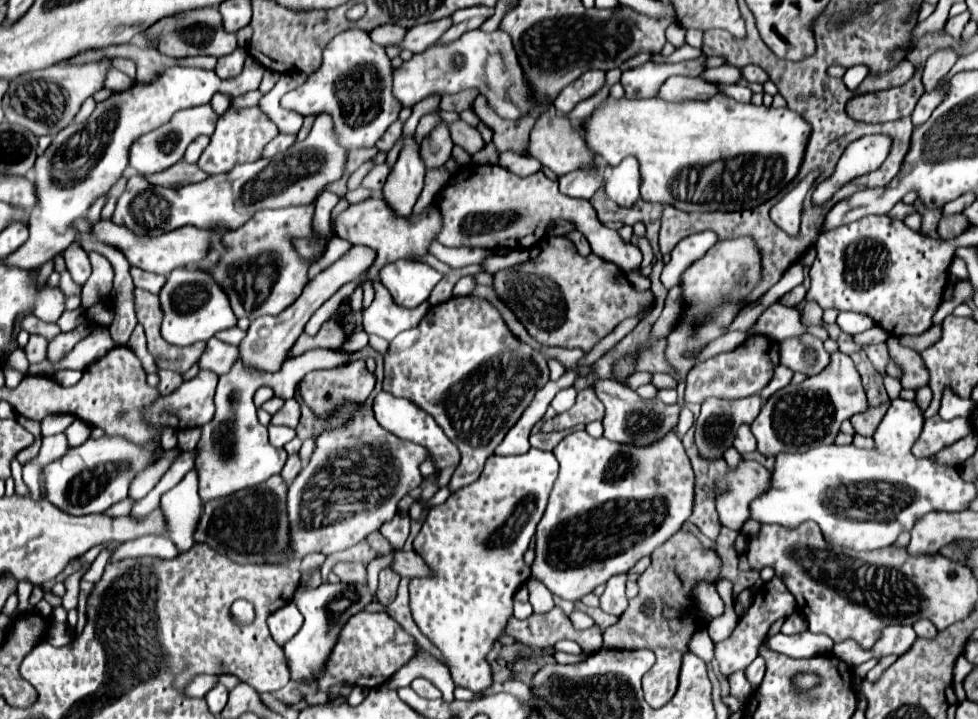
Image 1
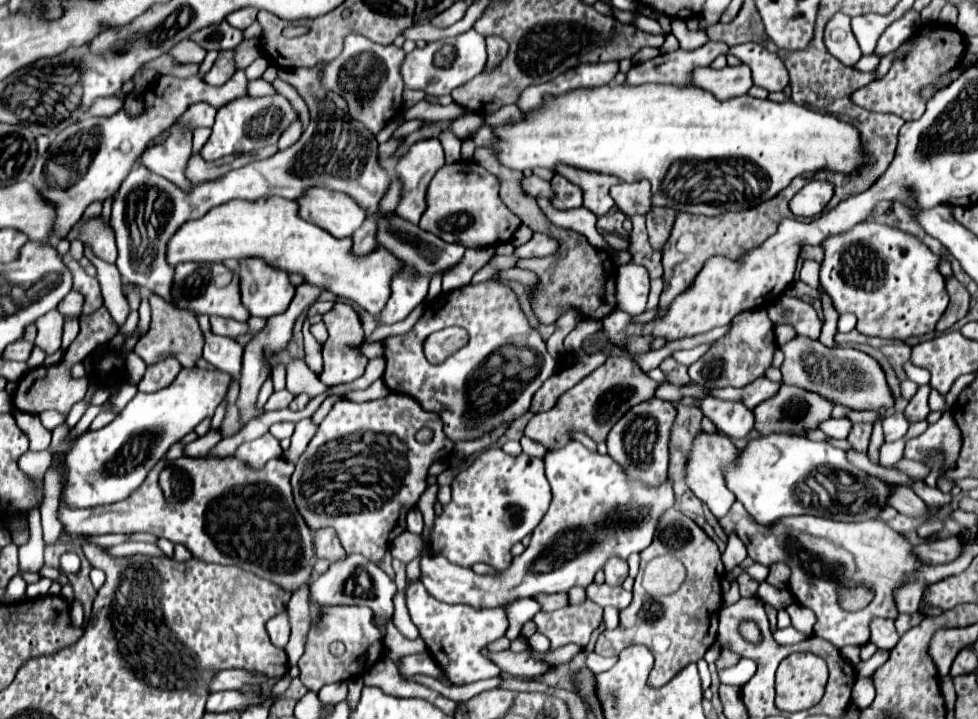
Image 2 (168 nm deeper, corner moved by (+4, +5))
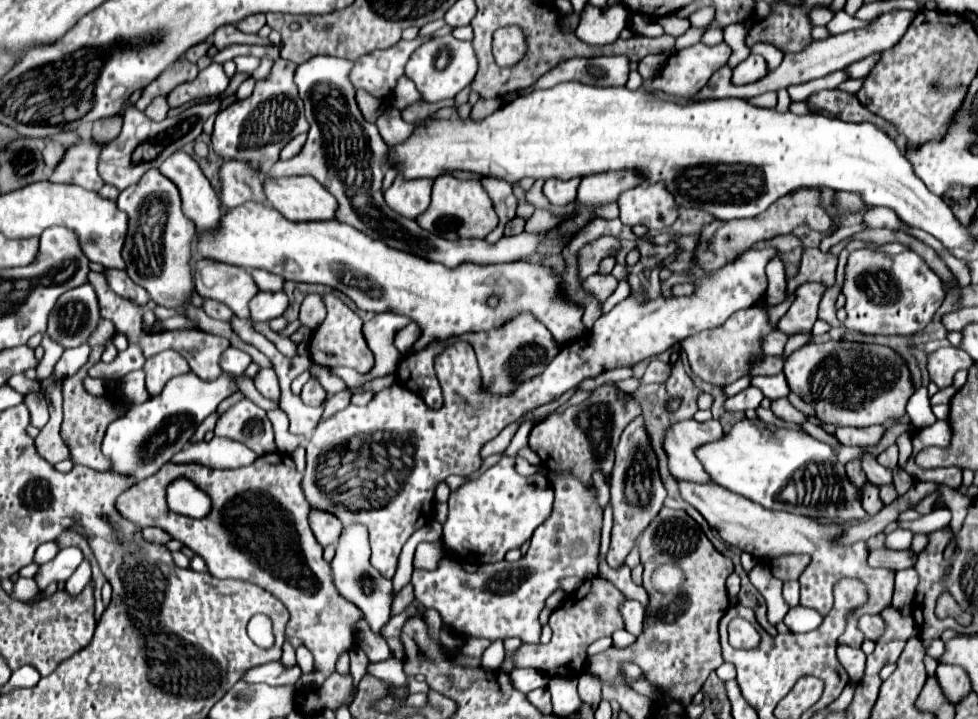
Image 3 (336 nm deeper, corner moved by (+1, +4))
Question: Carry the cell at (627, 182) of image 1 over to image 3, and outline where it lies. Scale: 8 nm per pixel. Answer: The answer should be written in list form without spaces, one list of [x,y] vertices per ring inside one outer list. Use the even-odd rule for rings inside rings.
[[[640,184],[618,198],[620,220],[626,226],[644,226],[646,230],[664,230],[678,220],[674,196],[662,184]]]

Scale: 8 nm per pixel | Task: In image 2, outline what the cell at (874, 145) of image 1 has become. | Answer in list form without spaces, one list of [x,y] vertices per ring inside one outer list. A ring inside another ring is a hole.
[[[813,179],[791,199],[789,207],[797,217],[815,217],[825,209],[829,199],[833,197],[833,191],[835,185],[831,181]]]

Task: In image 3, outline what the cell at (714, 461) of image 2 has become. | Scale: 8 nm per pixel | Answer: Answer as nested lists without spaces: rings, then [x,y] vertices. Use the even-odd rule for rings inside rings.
[[[682,420],[670,424],[664,432],[664,452],[668,456],[668,468],[674,478],[686,478],[690,482],[712,482],[710,476],[702,470],[698,458],[694,458],[694,448],[714,442],[722,438],[722,426],[718,420],[696,422],[696,420]]]

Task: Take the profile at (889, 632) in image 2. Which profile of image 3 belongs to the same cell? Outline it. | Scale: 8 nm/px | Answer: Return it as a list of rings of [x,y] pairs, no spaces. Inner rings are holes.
[[[864,614],[858,618],[858,628],[862,630],[862,634],[870,640],[878,638],[878,634],[882,634],[884,630],[884,622],[880,616],[870,616],[870,614]]]

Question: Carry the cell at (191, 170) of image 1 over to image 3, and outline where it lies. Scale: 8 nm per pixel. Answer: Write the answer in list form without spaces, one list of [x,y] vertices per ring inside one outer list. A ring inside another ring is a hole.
[[[228,160],[220,168],[222,178],[222,202],[228,208],[242,206],[244,202],[266,202],[260,182],[252,172],[252,164]]]

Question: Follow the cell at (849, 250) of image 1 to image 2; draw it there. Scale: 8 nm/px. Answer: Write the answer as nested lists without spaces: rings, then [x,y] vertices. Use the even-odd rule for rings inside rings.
[[[865,221],[853,225],[849,231],[827,237],[821,243],[821,247],[825,251],[819,271],[821,289],[825,295],[831,297],[837,313],[857,315],[859,333],[883,339],[901,339],[901,341],[933,333],[935,323],[947,309],[949,295],[945,291],[945,277],[939,273],[941,257],[935,255],[915,235],[877,221]]]

